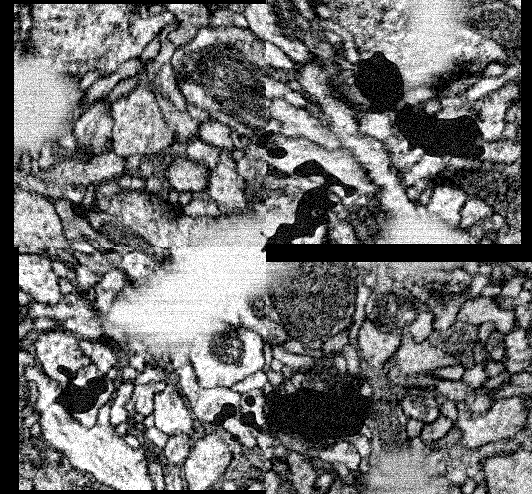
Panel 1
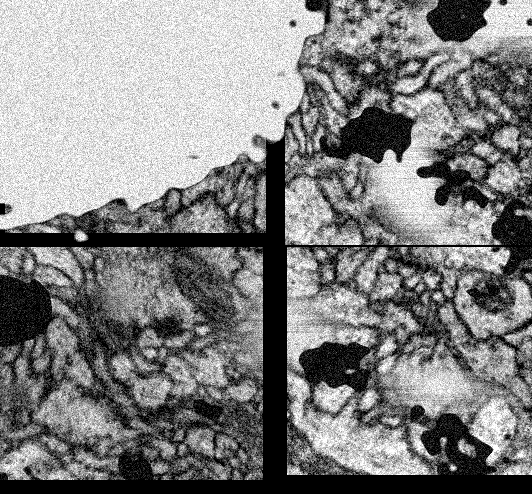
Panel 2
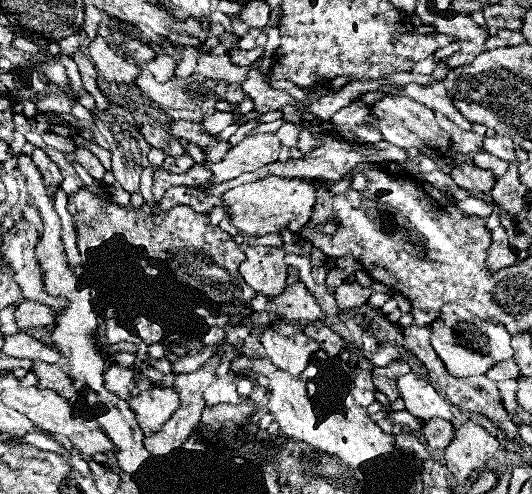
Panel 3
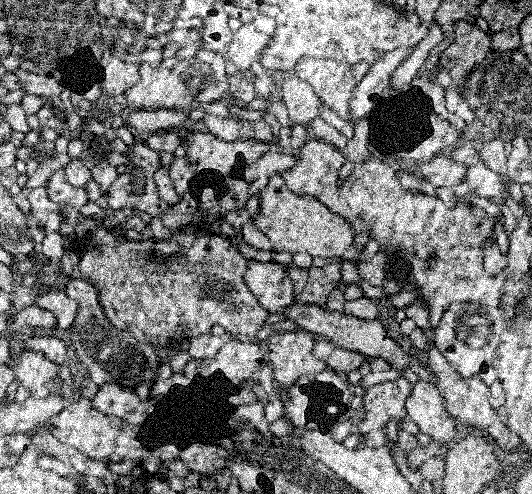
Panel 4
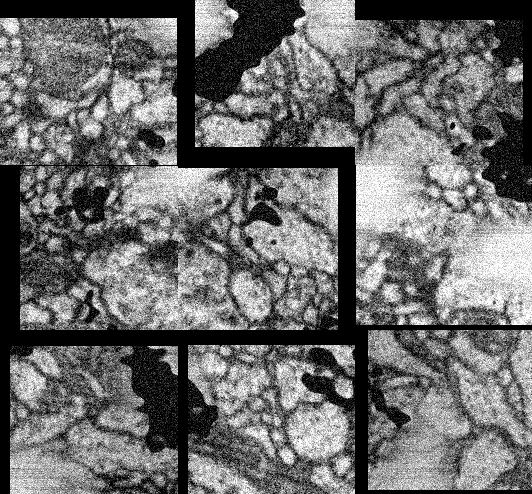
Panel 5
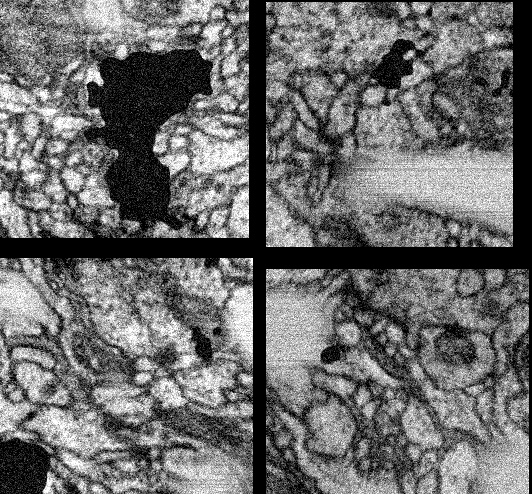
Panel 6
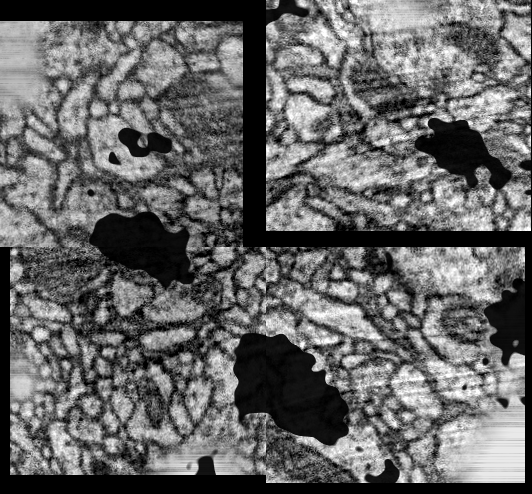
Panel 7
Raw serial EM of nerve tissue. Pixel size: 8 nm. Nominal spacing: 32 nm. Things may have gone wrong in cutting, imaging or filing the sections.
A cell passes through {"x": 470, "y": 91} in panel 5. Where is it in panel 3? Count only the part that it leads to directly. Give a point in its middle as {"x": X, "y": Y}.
{"x": 473, "y": 37}

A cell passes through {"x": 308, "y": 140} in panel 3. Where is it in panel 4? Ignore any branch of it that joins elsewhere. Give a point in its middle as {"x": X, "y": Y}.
{"x": 300, "y": 135}

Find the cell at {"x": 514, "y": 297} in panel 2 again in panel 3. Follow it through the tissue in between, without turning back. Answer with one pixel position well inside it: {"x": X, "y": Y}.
{"x": 465, "y": 346}

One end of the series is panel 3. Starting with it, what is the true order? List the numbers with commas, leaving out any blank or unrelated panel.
3, 1, 2, 6, 7, 4, 5

